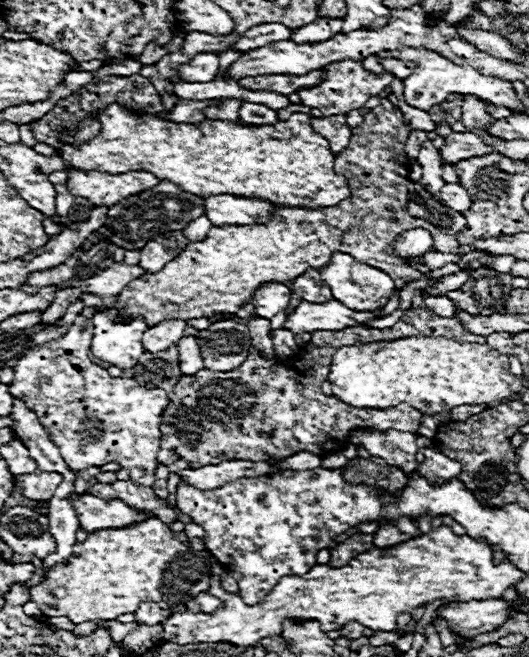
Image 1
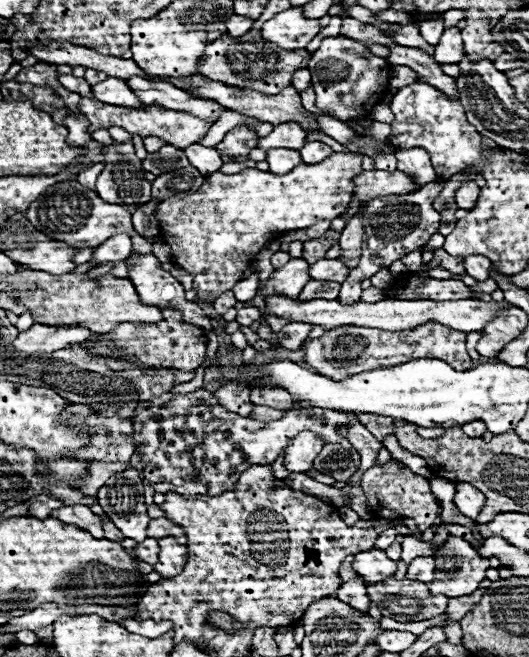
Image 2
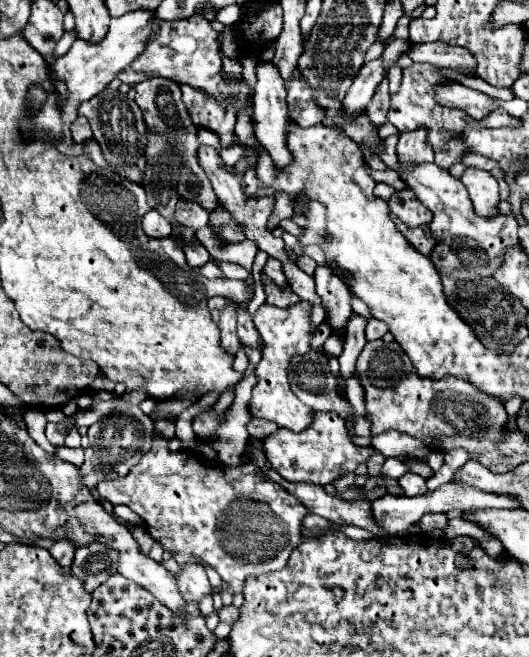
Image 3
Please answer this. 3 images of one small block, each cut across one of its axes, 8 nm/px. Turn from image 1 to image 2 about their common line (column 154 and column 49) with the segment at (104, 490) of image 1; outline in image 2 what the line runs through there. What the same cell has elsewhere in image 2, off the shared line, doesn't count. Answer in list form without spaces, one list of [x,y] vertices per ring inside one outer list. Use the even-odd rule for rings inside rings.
[[[50,494],[34,496],[34,498],[30,498],[28,502],[30,502],[30,514],[36,516],[36,518],[40,518],[40,520],[50,518],[52,510],[58,510],[58,508],[64,506],[58,498],[54,498],[54,496],[50,496]]]

